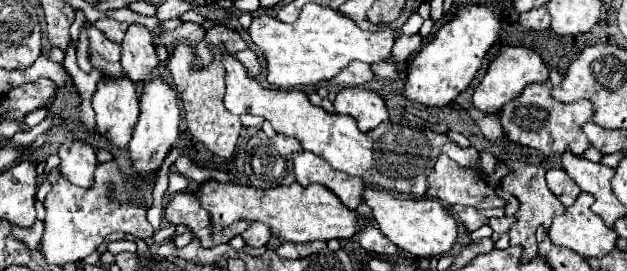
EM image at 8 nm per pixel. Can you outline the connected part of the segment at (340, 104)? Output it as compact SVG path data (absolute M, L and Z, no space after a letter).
M342 88L336 94L334 108L340 114L352 116L362 132L370 132L380 122L388 120L388 108L374 90Z

